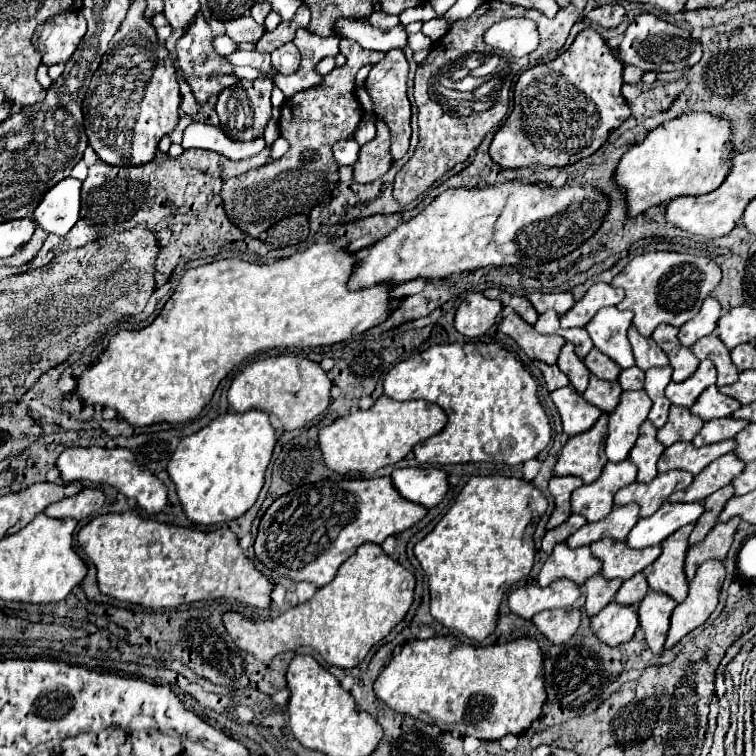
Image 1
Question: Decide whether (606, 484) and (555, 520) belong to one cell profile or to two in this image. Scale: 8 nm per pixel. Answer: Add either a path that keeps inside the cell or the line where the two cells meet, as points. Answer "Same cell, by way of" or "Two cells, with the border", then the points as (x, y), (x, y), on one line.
Two cells, with the border (573, 513), (571, 505), (572, 494), (574, 493), (574, 490), (577, 490), (578, 488), (580, 488), (580, 486), (583, 486), (584, 484)

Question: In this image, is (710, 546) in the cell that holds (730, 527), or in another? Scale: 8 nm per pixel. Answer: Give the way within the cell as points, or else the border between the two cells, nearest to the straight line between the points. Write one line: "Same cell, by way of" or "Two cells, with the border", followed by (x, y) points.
Same cell, by way of (716, 532)

